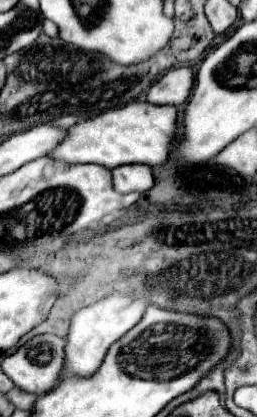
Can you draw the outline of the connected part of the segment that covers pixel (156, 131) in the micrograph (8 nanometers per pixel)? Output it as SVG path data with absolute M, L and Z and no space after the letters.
M133 101L125 107L109 109L75 123L65 131L65 137L49 153L49 157L65 161L69 165L97 163L107 169L115 169L127 163L143 163L153 167L167 161L169 143L175 137L175 119L177 109L171 105L149 105L143 101Z

